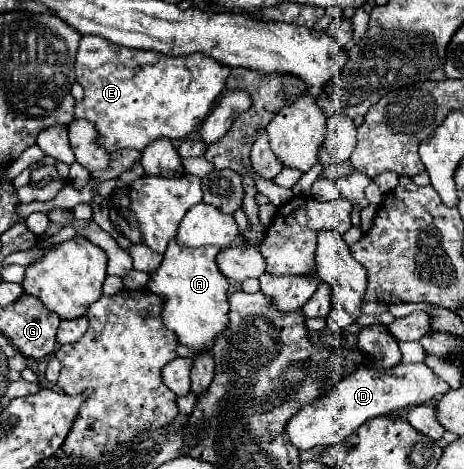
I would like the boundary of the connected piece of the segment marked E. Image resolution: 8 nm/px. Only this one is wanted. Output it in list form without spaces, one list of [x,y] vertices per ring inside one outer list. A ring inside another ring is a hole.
[[[89,35],[81,37],[75,71],[77,71],[77,83],[81,83],[81,87],[85,89],[83,101],[75,105],[75,117],[83,117],[95,123],[99,131],[99,145],[103,145],[109,153],[117,149],[141,151],[145,149],[145,145],[149,145],[149,141],[157,137],[169,137],[169,139],[187,137],[209,115],[213,103],[225,89],[225,79],[229,75],[229,67],[201,53],[193,53],[189,57],[165,57],[161,53],[109,45],[109,41]]]

